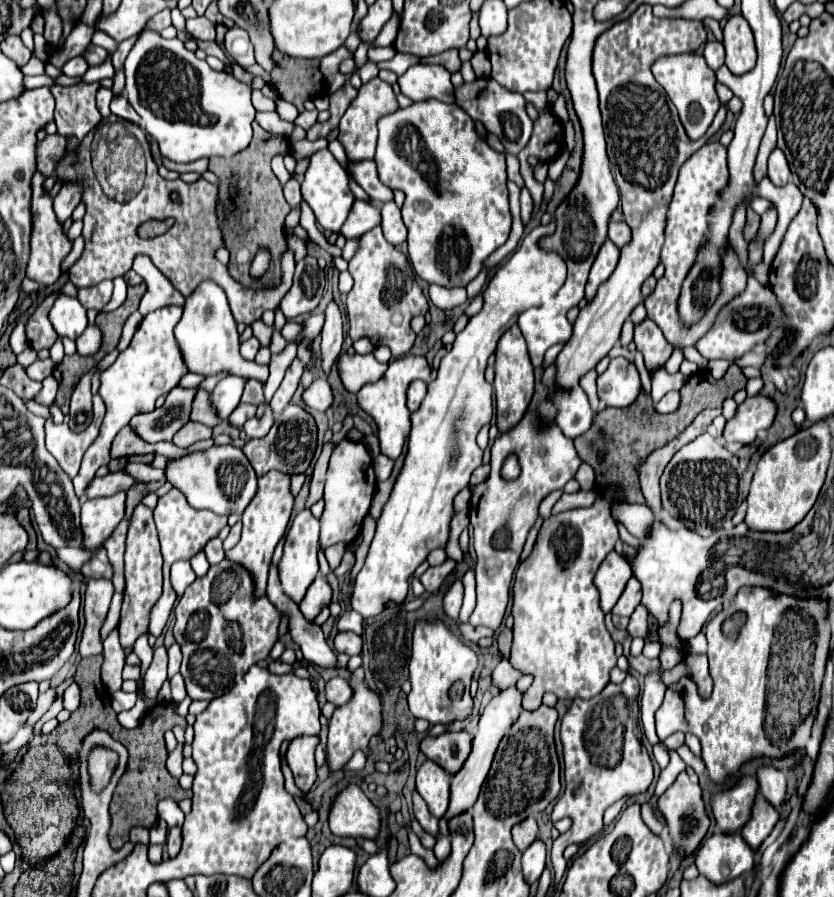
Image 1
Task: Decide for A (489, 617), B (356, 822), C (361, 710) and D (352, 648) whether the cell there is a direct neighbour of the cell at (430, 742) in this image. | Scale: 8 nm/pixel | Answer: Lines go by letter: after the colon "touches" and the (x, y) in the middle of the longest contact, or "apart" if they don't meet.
A: apart
B: apart
C: apart
D: apart

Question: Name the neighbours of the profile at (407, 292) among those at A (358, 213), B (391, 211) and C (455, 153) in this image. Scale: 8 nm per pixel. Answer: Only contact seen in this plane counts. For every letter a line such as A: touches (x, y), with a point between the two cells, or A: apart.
A: touches (368, 231)
B: touches (387, 239)
C: touches (412, 265)

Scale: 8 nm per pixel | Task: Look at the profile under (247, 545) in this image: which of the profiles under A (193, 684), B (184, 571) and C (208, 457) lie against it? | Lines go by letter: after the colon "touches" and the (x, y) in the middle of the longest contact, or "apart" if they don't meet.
A: touches (248, 571)
B: apart
C: touches (253, 497)

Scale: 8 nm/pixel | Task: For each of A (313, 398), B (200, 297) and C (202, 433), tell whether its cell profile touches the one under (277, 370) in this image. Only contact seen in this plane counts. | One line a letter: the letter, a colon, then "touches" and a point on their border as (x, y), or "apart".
A: apart
B: touches (268, 374)
C: apart

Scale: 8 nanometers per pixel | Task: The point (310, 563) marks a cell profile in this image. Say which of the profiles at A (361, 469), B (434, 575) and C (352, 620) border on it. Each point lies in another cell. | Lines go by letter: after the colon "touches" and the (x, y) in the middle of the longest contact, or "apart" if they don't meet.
A: touches (319, 532)
B: apart
C: apart

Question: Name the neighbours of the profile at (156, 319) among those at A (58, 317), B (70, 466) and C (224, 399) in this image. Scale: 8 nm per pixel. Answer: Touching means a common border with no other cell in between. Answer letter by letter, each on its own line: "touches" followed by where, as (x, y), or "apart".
A: apart
B: touches (97, 435)
C: apart

